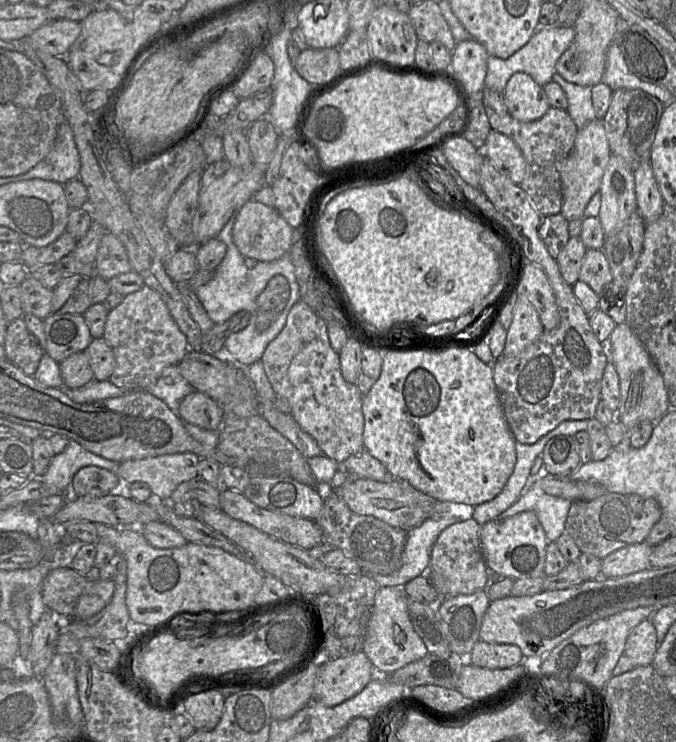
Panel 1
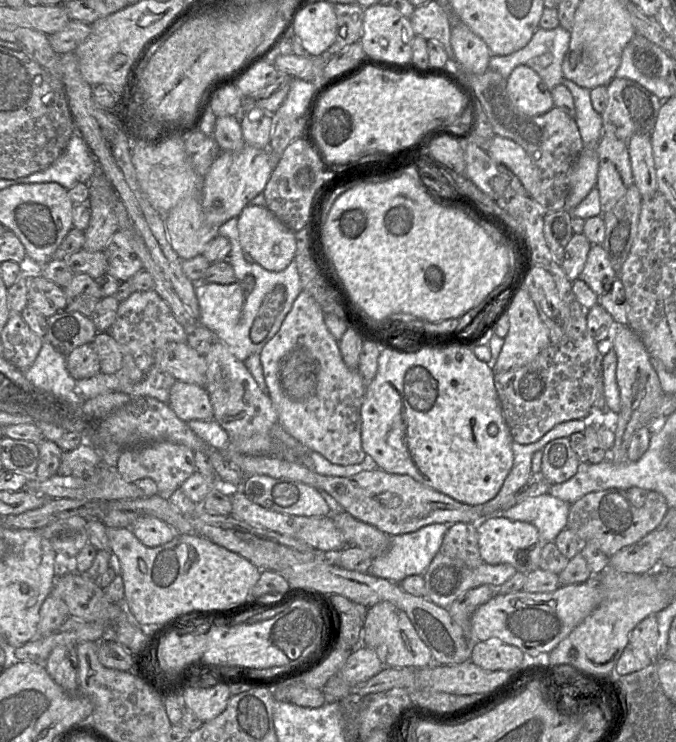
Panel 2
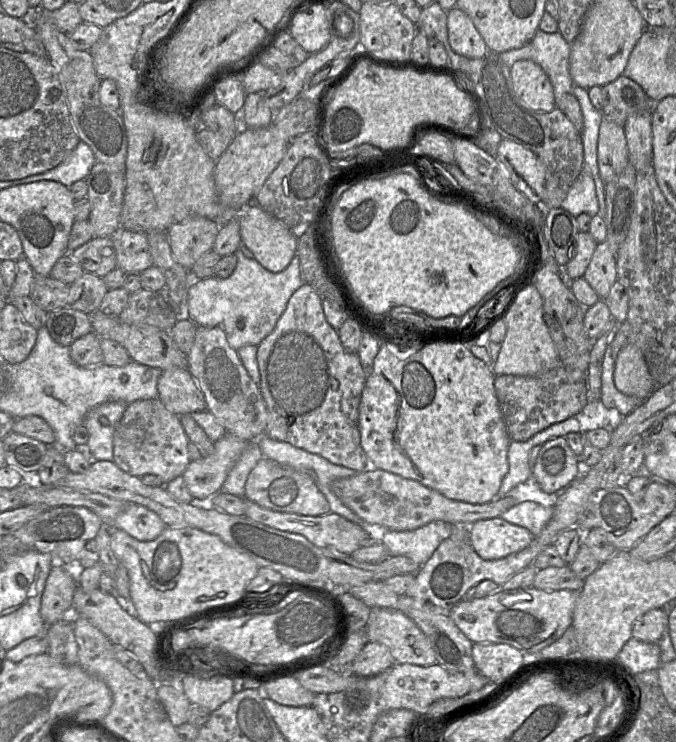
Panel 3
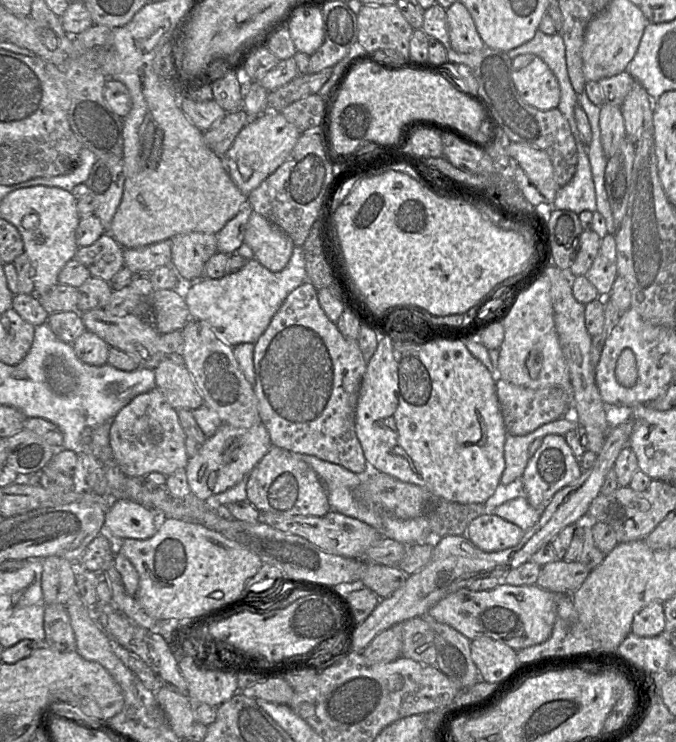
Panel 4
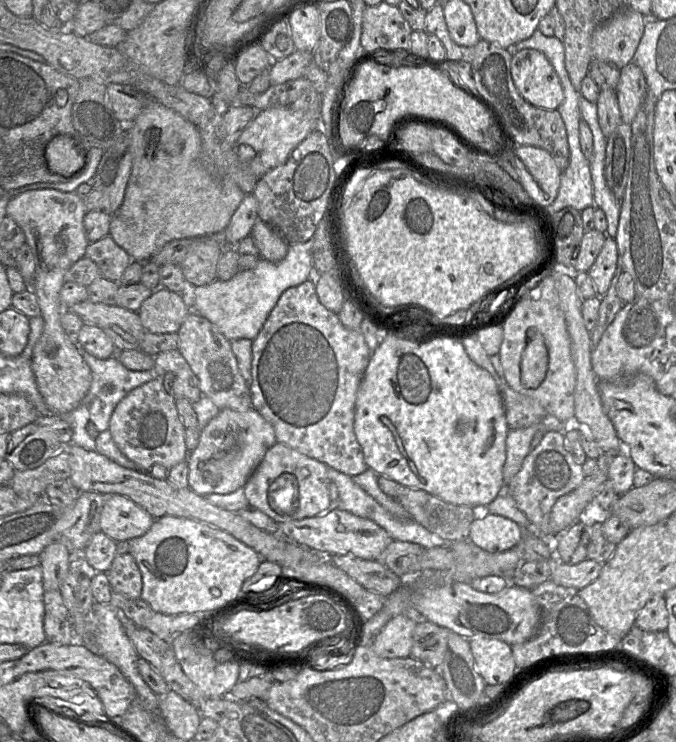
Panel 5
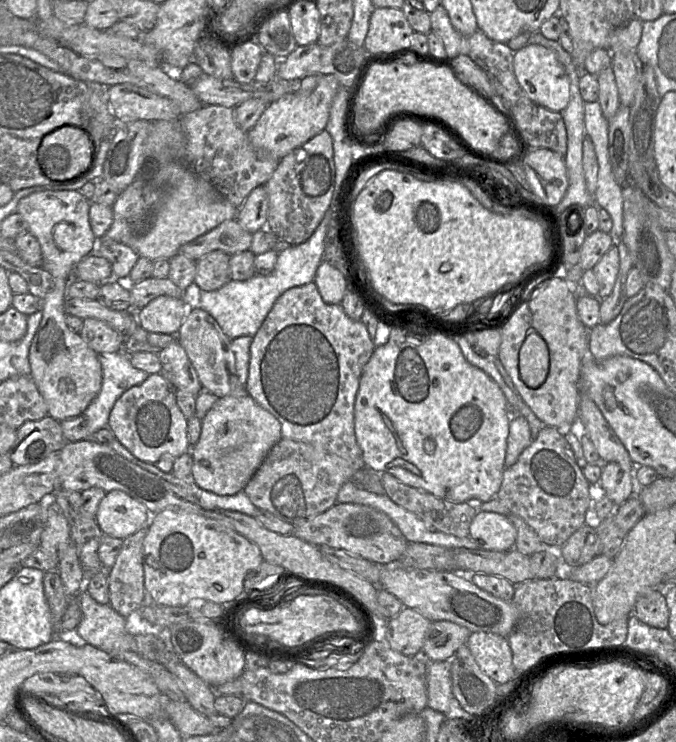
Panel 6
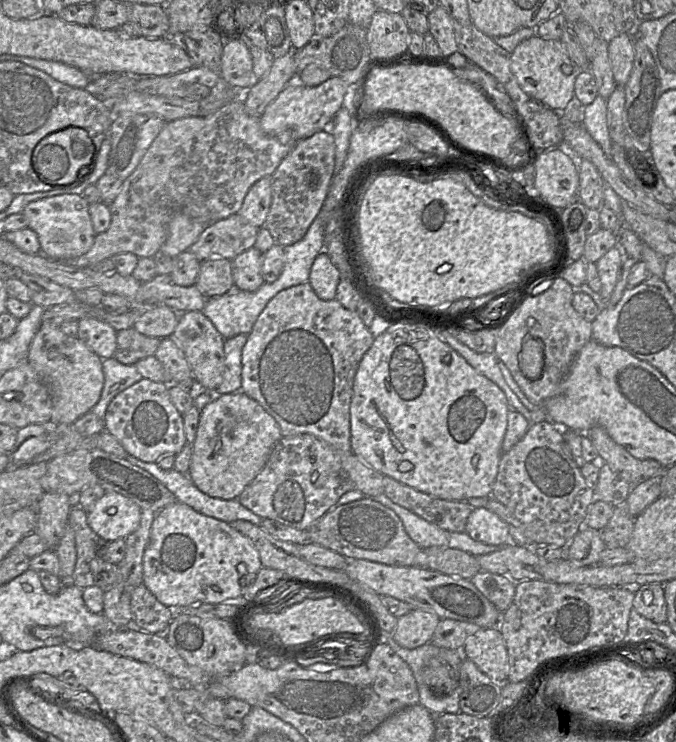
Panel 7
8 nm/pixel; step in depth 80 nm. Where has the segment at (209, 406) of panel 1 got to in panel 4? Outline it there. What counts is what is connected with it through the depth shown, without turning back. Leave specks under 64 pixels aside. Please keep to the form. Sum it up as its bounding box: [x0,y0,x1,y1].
[154,356,204,411]

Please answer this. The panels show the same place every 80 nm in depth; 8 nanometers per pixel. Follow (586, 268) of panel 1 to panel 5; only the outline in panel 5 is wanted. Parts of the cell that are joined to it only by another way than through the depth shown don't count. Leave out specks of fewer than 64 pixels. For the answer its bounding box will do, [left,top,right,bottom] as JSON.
[588,236,618,296]

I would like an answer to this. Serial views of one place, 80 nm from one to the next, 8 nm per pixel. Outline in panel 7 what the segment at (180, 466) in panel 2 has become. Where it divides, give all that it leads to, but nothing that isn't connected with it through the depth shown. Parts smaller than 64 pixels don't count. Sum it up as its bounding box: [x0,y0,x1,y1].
[105,378,186,462]

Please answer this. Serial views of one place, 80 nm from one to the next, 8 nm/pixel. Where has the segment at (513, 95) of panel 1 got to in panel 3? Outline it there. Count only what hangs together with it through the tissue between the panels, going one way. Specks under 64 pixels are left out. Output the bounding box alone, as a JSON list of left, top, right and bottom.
[510,60,556,112]

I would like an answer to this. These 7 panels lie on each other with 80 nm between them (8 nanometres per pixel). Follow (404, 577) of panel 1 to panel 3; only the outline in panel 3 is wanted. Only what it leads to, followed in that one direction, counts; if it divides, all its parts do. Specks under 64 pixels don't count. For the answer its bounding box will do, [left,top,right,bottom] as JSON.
[372,521,450,567]

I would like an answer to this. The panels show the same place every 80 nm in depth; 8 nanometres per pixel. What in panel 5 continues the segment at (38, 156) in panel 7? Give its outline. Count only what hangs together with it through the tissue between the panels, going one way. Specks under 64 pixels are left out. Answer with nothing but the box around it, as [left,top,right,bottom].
[45,135,84,177]

